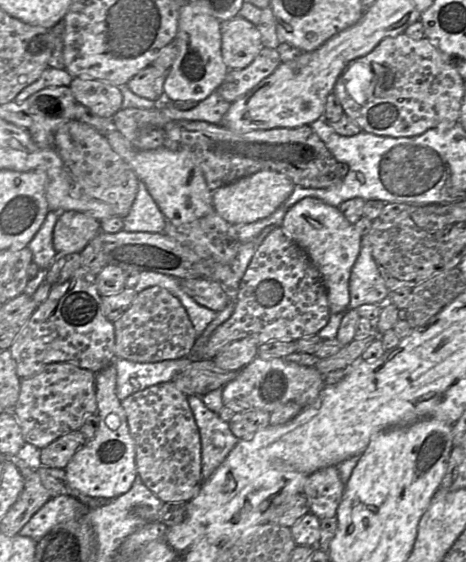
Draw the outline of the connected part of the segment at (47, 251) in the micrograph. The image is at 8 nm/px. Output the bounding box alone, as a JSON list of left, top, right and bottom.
[28,211,59,270]

